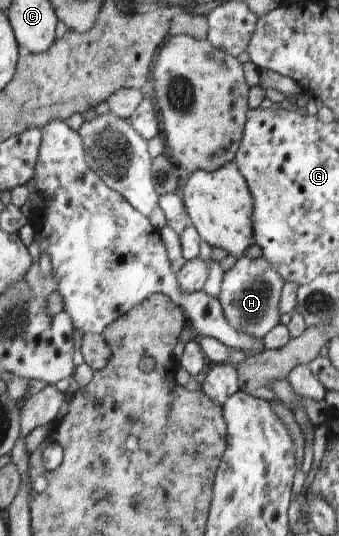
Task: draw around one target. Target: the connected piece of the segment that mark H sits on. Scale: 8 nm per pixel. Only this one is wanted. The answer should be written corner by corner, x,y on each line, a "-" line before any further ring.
245,255
240,257
234,266
224,273
217,294
227,323
238,332
255,339
263,339
266,333
279,323
279,302
284,283
283,278
263,256
255,259

